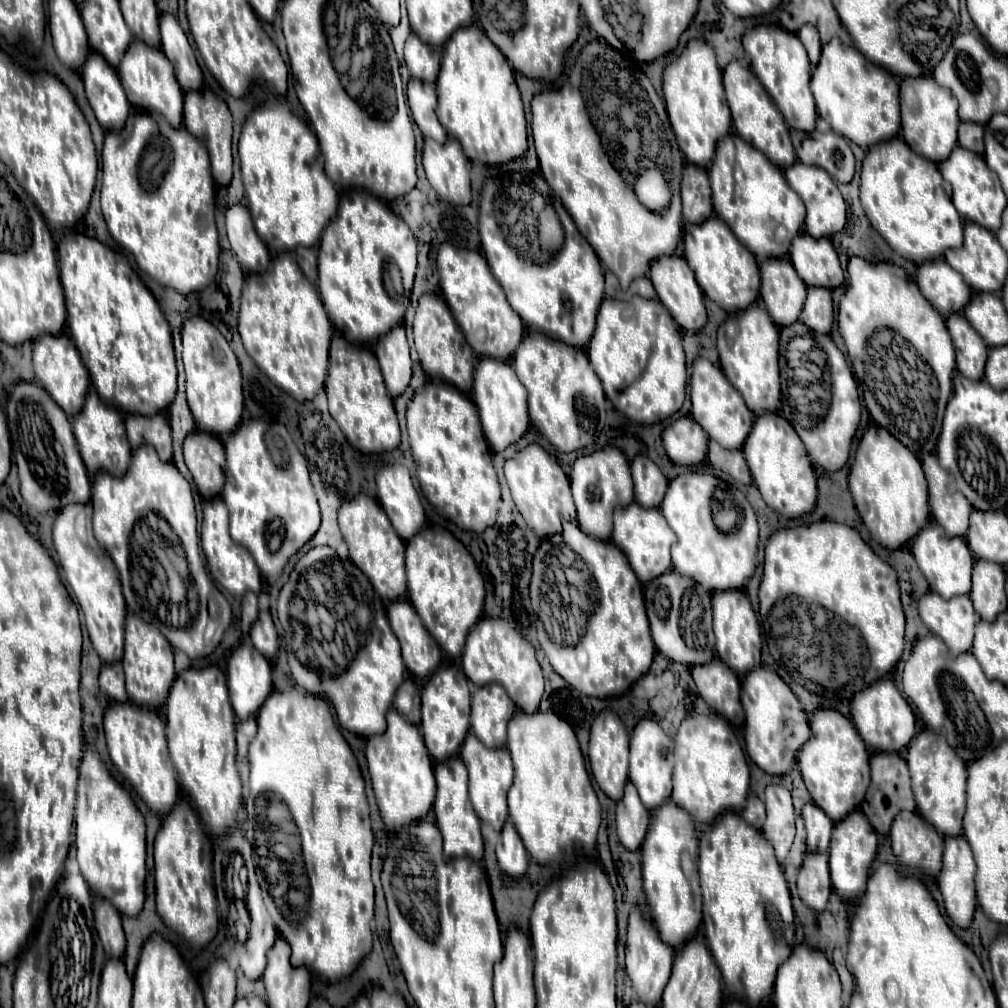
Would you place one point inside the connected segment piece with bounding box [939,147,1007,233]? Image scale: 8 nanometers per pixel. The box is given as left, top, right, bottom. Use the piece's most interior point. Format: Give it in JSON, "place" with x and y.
{"place":[977,196]}

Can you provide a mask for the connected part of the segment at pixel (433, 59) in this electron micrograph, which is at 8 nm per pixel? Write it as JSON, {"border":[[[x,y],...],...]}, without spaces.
{"border":[[[409,35],[405,41],[405,63],[413,79],[425,81],[435,85],[439,75],[439,53],[435,47],[429,47],[427,43],[421,43],[417,35]]]}

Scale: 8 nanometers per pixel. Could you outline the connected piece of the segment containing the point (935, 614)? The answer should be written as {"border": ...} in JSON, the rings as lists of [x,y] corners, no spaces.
{"border":[[[929,591],[919,601],[919,615],[931,633],[945,641],[951,657],[971,649],[977,617],[969,595],[941,599],[937,593]]]}

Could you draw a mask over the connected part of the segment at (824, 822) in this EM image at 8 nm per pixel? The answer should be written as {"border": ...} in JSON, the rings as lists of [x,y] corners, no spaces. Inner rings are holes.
{"border":[[[807,803],[801,815],[807,829],[807,853],[827,851],[833,831],[833,821],[815,803]]]}

